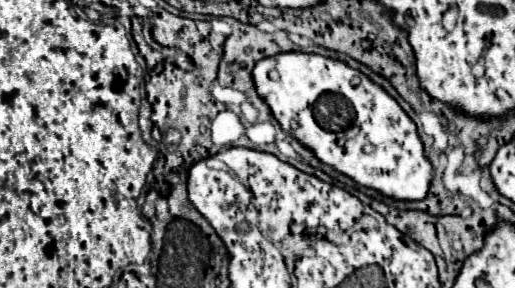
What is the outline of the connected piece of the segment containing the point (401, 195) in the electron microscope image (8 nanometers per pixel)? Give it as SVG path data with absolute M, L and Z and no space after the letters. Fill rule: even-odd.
M288 52L260 60L252 70L252 80L256 94L266 102L280 128L312 150L322 164L332 166L336 172L352 178L356 184L378 190L388 198L398 198L404 202L426 198L432 180L432 164L424 156L424 146L418 138L414 122L388 92L370 82L362 72L344 62L318 54ZM364 144L370 144L372 152L364 154Z

